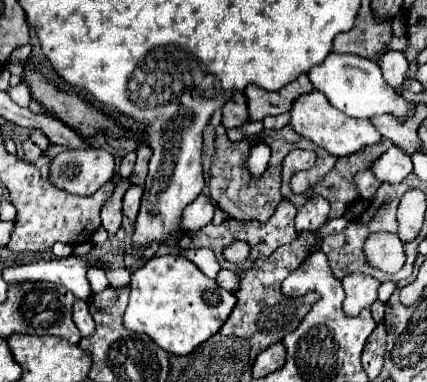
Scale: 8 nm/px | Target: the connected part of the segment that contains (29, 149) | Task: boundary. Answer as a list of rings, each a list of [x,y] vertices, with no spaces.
[[[23,141],[23,155],[25,155],[25,159],[27,161],[31,161],[31,163],[35,163],[39,157],[41,157],[41,149],[33,143],[33,141]]]

